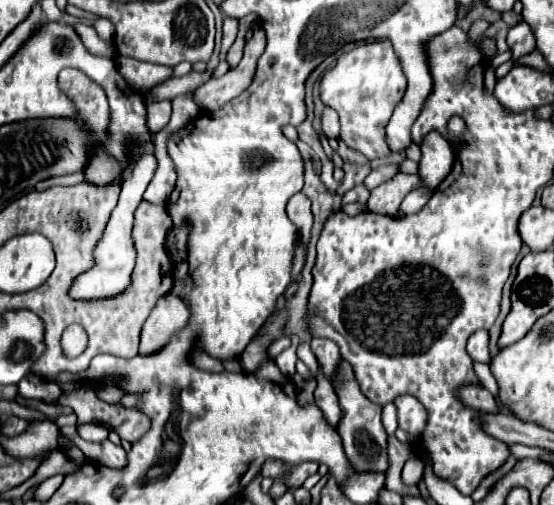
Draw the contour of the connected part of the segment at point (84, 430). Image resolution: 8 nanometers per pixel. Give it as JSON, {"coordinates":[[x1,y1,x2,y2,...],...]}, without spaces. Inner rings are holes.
{"coordinates":[[81,424,81,438,89,442,101,442,107,438,107,434,109,430,103,424]]}

